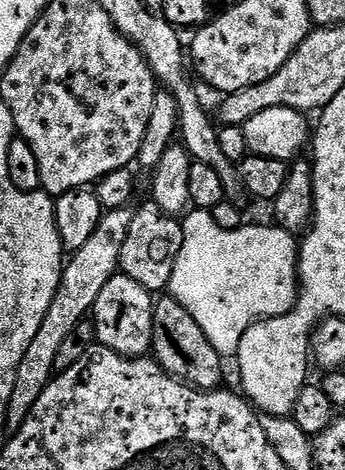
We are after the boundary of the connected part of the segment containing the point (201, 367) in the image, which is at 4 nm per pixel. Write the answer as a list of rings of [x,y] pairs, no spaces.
[[[165,297],[157,298],[152,305],[153,311],[153,337],[151,354],[157,363],[168,372],[169,375],[185,382],[189,387],[202,391],[214,391],[221,386],[220,383],[220,356],[210,345],[206,333],[198,329],[198,321],[186,313],[186,309],[178,300]]]

